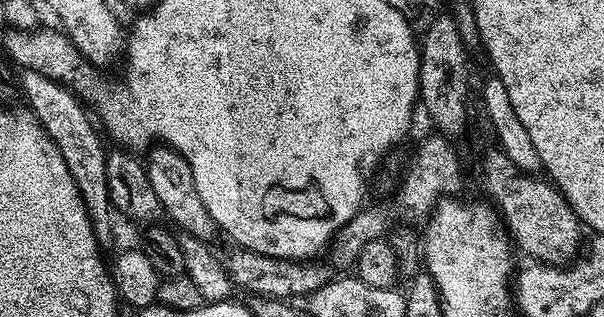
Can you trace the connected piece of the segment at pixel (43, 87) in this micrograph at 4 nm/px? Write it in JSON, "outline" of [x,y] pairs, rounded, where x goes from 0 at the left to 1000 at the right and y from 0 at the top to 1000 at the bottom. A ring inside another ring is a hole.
{"outline":[[[35,221],[30,237],[30,274],[40,284],[40,312],[60,375],[73,397],[73,416],[89,442],[123,558],[123,599],[131,609],[134,640],[142,647],[159,763],[167,773],[184,770],[184,703],[189,656],[175,584],[175,461],[166,445],[167,416],[152,394],[151,375],[139,353],[134,315],[104,262],[76,243],[61,224]]]}

